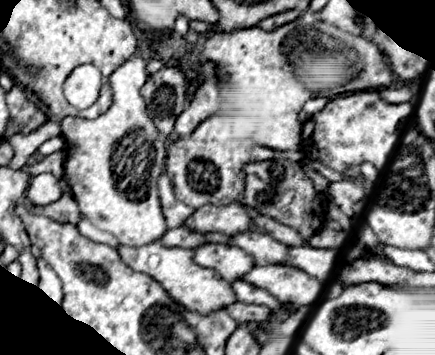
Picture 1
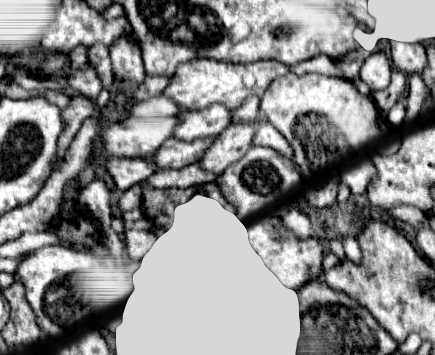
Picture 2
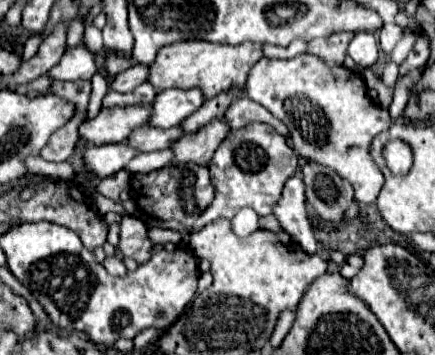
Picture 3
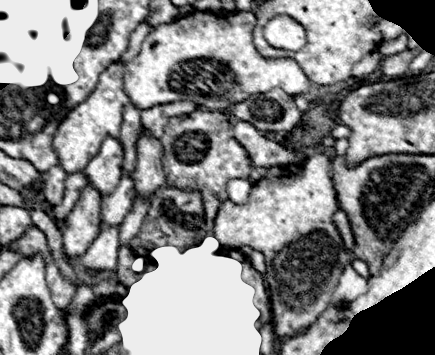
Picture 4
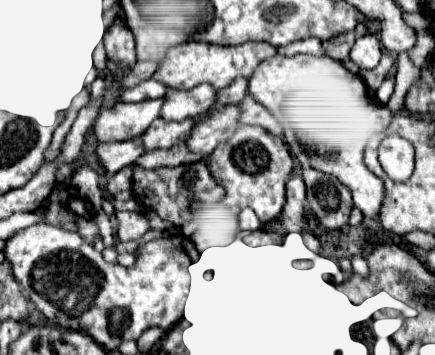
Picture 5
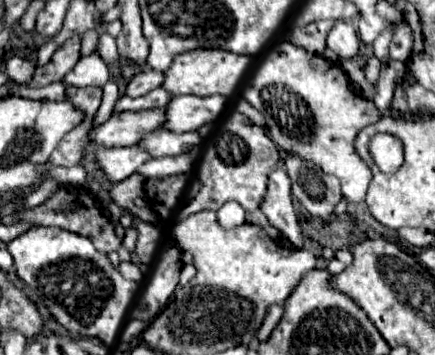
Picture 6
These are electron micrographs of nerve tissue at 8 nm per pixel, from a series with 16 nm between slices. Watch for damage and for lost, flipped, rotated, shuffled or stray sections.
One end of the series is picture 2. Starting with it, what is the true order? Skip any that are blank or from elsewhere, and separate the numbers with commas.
2, 5, 1, 4, 6, 3

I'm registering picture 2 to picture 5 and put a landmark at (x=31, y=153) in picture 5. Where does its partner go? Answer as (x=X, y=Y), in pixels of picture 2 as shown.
(x=35, y=162)

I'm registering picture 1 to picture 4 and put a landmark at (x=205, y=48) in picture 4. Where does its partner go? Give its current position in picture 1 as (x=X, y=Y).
(x=101, y=165)

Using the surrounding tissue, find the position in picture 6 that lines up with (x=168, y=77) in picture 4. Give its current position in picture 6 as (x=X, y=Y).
(x=266, y=85)

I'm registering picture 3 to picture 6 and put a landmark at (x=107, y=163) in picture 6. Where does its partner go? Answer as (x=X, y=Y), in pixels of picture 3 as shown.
(x=97, y=159)

